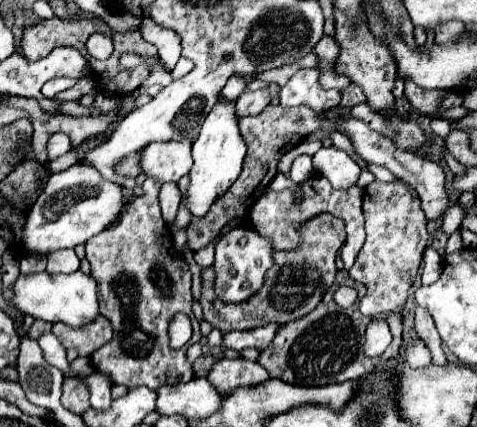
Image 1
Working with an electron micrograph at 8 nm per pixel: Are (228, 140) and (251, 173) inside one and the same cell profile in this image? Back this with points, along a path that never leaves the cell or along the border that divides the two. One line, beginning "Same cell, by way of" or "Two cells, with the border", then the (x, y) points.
Two cells, with the border (210, 209), (213, 207), (214, 202), (219, 197), (225, 195), (232, 184), (235, 184), (243, 168), (247, 146), (239, 129), (239, 119)

